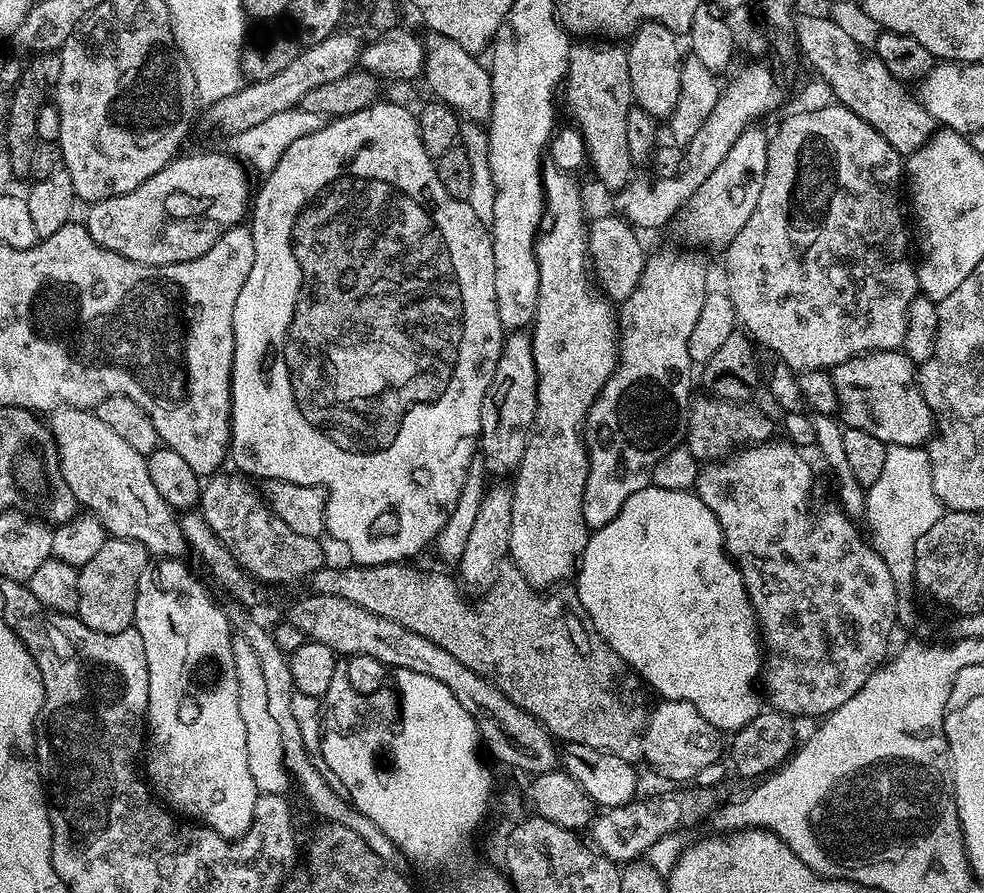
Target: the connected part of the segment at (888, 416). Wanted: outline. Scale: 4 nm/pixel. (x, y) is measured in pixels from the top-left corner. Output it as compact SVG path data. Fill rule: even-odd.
M903 351L865 352L831 369L838 419L844 428L866 430L886 445L920 446L933 435L934 417L922 398L917 365Z

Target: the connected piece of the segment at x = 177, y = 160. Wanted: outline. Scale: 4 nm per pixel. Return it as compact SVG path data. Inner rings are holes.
M208 152L192 156L177 155L165 168L158 170L142 186L130 190L130 194L118 194L114 198L97 200L91 205L86 227L98 246L114 250L128 260L150 266L181 264L201 257L214 246L226 230L237 227L247 215L252 190L248 188L245 165L233 155Z

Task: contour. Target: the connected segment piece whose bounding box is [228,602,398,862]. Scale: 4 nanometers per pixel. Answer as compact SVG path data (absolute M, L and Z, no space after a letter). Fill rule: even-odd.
M237 602L232 606L233 608L230 608L228 612L228 623L232 625L235 635L246 638L254 654L258 654L258 666L262 666L262 679L266 681L266 703L274 723L278 726L278 735L282 741L282 758L293 783L297 789L300 788L309 806L320 816L319 819L346 826L348 830L353 830L354 834L358 834L366 842L366 846L369 846L378 857L389 862L393 861L398 853L390 838L383 834L370 818L351 805L321 770L317 757L310 750L306 750L306 742L302 742L302 726L298 726L298 721L294 718L294 698L298 693L294 686L294 678L290 674L288 656L280 649L271 631L267 627L264 629L252 617L255 615L249 609Z

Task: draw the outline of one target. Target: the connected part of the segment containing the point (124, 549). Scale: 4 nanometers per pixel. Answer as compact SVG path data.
M105 539L102 550L90 558L90 562L83 564L78 570L78 606L75 615L90 630L98 630L102 634L118 634L122 630L133 627L136 619L136 599L140 593L140 582L145 579L150 554L146 546L142 546L133 540Z

